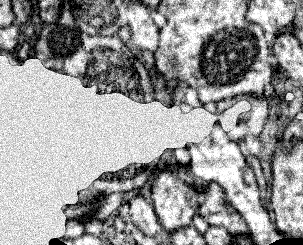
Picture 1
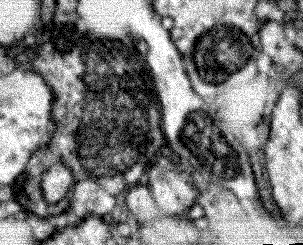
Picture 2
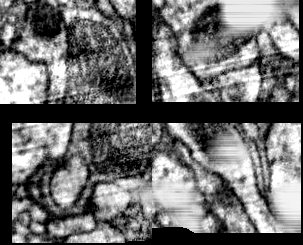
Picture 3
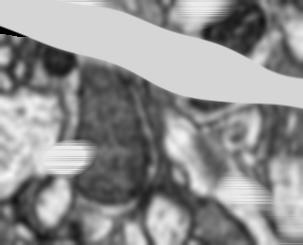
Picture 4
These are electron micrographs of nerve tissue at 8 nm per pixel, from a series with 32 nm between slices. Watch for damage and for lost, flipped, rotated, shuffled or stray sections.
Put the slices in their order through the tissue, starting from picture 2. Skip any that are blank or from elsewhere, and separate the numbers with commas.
2, 3, 4, 1

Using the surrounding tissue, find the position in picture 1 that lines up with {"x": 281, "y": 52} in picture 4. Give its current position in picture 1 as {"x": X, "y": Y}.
{"x": 276, "y": 73}

